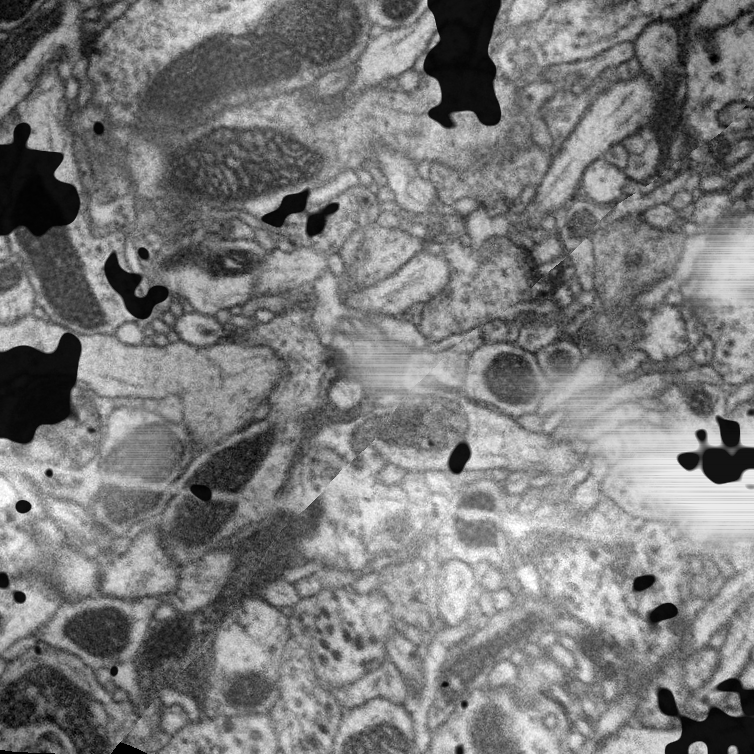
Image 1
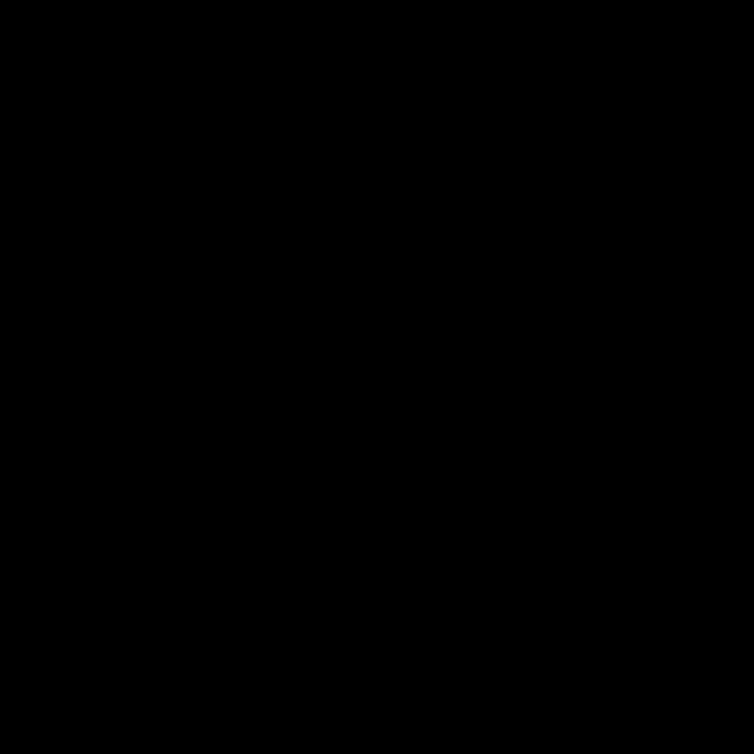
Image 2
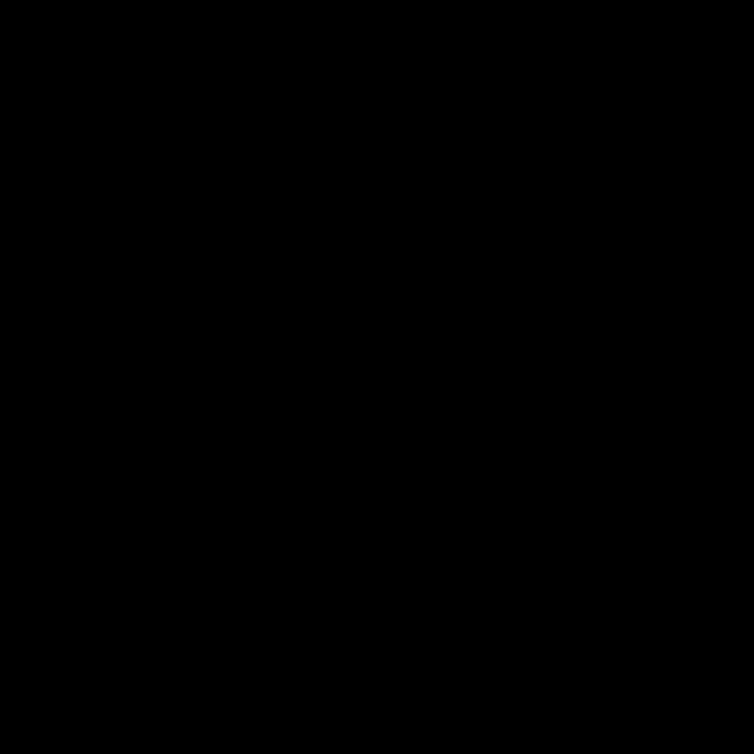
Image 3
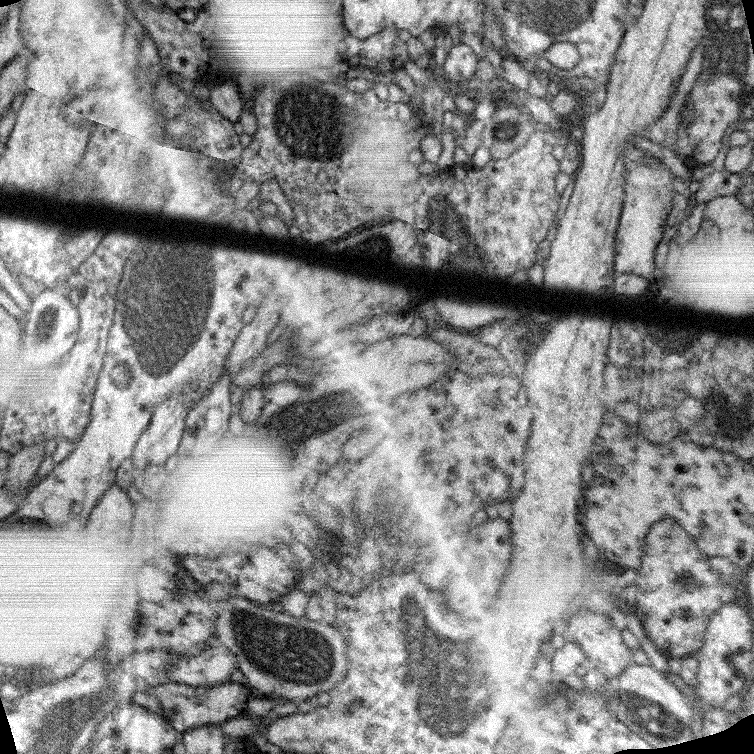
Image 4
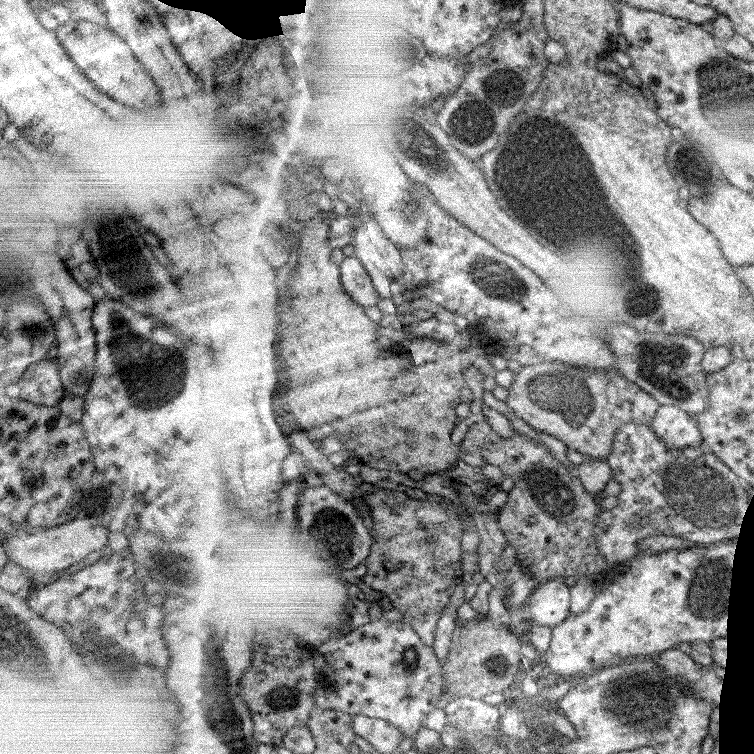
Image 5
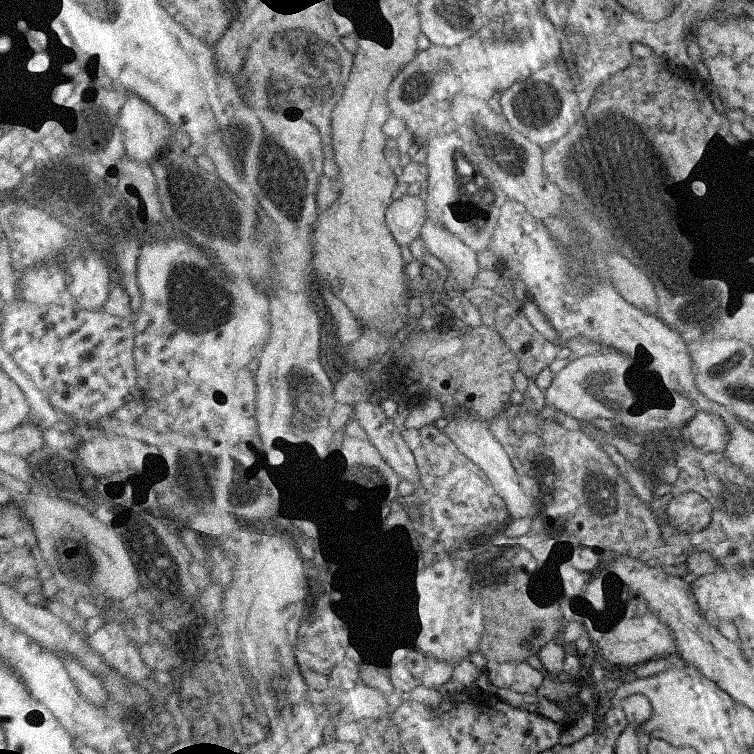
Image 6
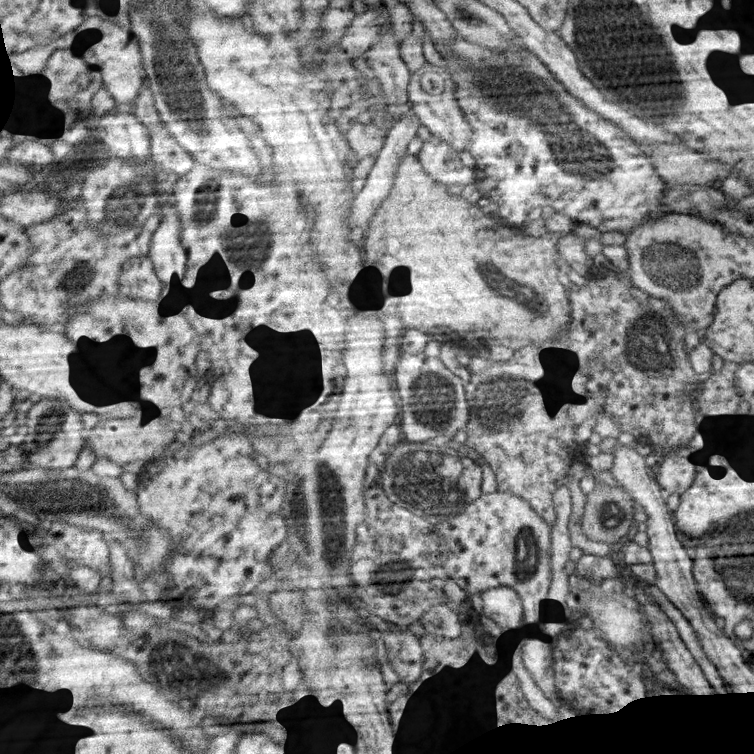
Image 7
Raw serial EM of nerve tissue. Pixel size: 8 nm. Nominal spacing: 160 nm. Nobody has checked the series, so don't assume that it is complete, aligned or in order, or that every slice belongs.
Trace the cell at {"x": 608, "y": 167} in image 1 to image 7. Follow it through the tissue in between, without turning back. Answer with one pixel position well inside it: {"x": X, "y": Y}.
{"x": 677, "y": 474}

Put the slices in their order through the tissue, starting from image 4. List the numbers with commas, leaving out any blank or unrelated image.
4, 7, 5, 6, 1

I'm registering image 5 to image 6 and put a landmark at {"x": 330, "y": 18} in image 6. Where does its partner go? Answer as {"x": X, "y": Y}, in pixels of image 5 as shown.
{"x": 271, "y": 95}

